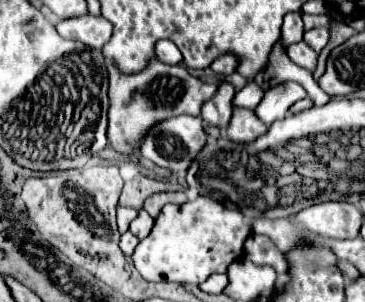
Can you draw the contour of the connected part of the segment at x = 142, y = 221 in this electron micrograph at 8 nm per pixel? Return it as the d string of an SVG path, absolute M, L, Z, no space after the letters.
M140 209L138 217L136 217L136 219L130 223L130 231L132 231L132 233L138 237L138 239L144 239L144 237L150 233L152 225L154 225L154 219L148 215L148 211Z

